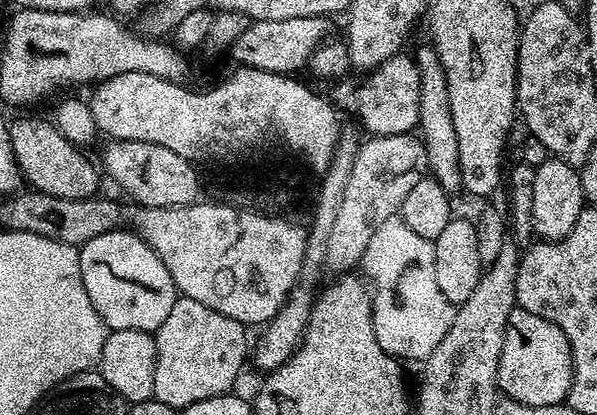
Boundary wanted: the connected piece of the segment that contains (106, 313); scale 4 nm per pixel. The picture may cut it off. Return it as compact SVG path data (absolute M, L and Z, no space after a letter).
M120 228L93 236L93 240L79 247L79 263L85 292L89 292L89 300L93 300L93 308L97 308L108 331L154 332L173 309L177 291L169 268L161 264L150 244L130 229Z

